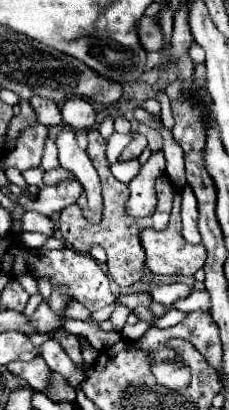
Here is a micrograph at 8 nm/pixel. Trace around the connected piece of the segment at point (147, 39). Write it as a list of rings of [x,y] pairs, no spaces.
[[[143,17],[139,23],[139,37],[141,45],[145,45],[147,51],[161,51],[163,47],[163,31],[157,21],[151,17]]]

